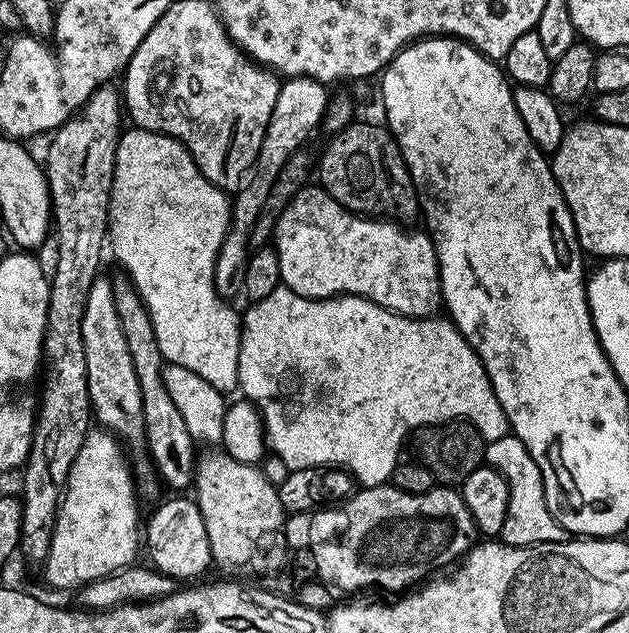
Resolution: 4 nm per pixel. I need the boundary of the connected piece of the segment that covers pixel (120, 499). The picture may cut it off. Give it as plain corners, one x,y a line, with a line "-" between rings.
92,430
72,463
66,490
59,505
59,514
56,517
55,532
52,533
52,545
45,562
47,579
55,587
79,589
97,579
104,579
105,576
113,575
124,567
132,566
136,562
135,554
138,553
139,547
141,551
140,500
137,498
137,483
133,478
129,459
127,463
119,446
121,446
120,440
106,430

